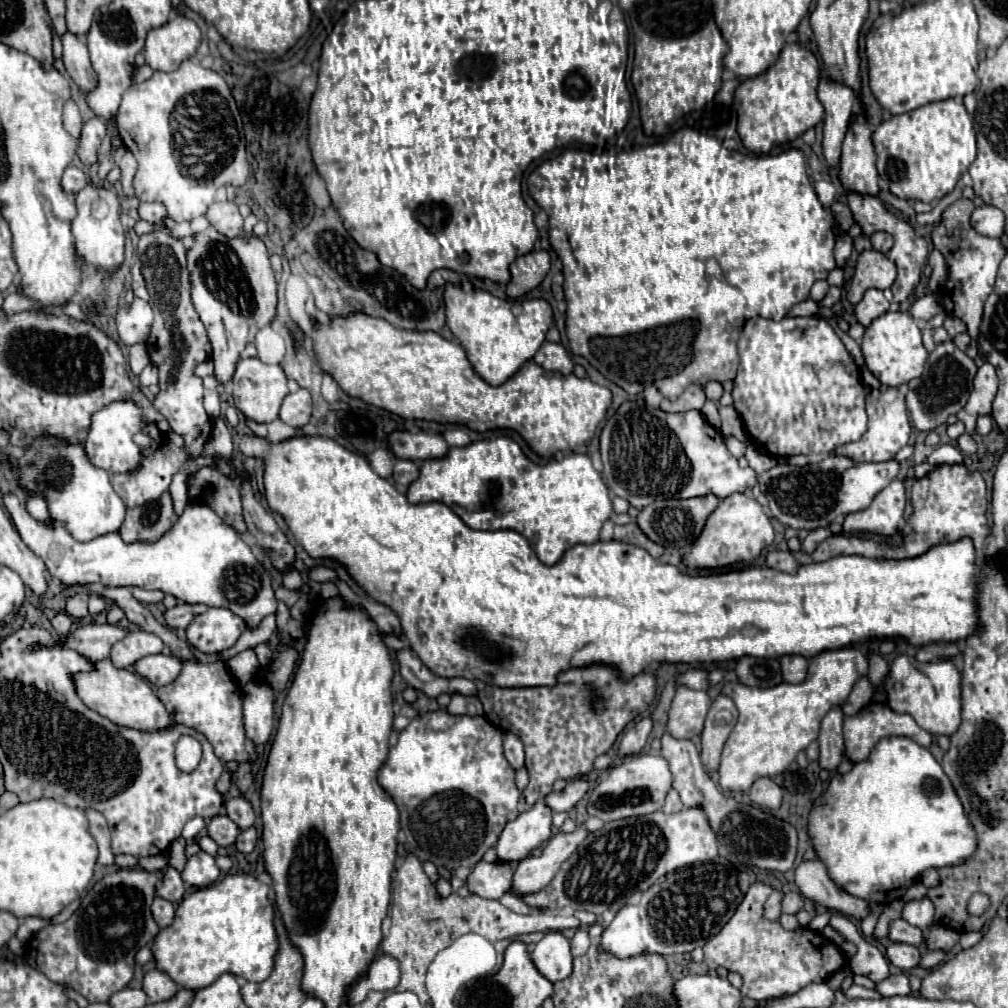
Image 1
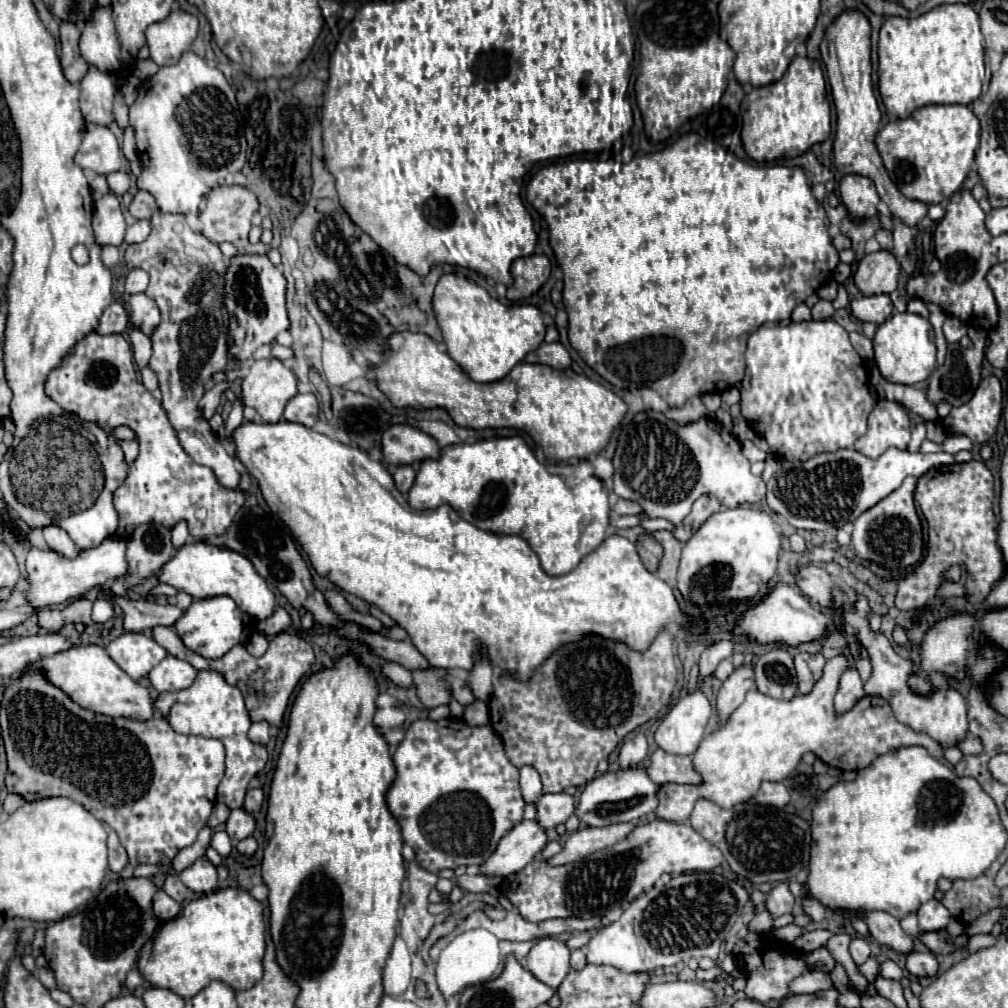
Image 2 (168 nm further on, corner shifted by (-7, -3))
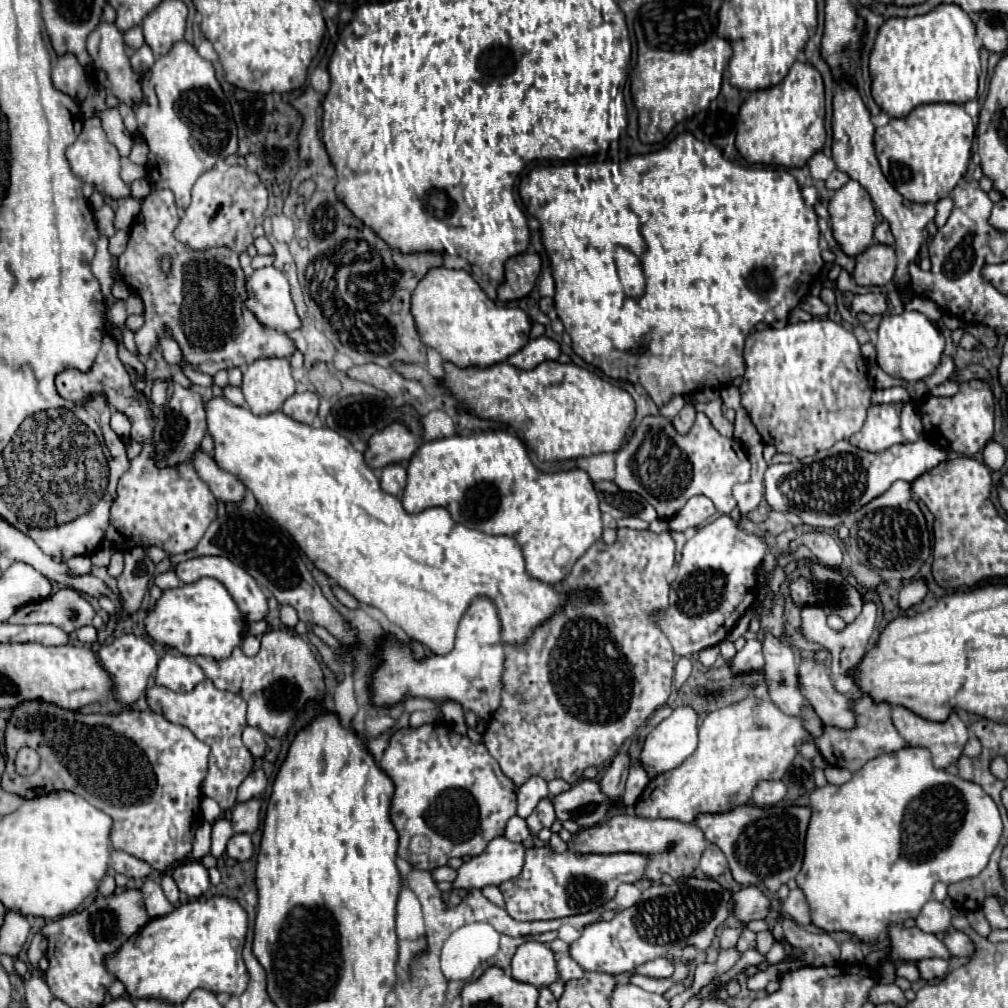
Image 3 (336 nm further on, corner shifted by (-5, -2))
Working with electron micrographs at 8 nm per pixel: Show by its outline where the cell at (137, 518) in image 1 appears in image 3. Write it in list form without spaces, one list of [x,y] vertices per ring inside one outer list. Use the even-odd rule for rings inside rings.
[[[135,546],[125,552],[125,570],[117,578],[121,606],[125,614],[139,610],[143,596],[147,594],[149,580],[155,576],[155,562],[147,554],[147,546]]]

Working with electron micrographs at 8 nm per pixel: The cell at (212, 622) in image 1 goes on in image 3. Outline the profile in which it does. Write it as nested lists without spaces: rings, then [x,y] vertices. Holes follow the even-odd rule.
[[[201,578],[193,584],[165,590],[153,612],[149,612],[145,630],[155,642],[177,648],[185,656],[211,656],[221,660],[229,658],[233,648],[245,638],[245,618],[221,582]]]

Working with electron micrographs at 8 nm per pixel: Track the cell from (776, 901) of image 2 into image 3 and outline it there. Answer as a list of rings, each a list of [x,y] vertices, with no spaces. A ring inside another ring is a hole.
[[[747,886],[747,888],[739,890],[737,894],[733,894],[733,902],[735,902],[737,918],[741,922],[767,918],[769,906],[771,906],[763,886]]]

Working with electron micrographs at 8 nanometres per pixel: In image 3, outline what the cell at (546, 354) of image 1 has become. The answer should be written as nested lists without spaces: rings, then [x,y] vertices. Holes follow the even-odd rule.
[[[541,336],[541,338],[529,340],[529,344],[523,350],[519,350],[517,354],[513,354],[507,362],[521,368],[521,370],[531,370],[539,362],[557,360],[559,354],[561,354],[561,346],[555,340],[551,340],[547,336]]]

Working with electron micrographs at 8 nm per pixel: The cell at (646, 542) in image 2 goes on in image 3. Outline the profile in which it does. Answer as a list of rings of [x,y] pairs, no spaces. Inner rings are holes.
[[[617,528],[617,540],[615,544],[607,546],[603,540],[595,542],[573,566],[573,572],[565,578],[563,588],[595,588],[601,596],[599,602],[571,602],[567,606],[563,606],[547,624],[535,628],[535,632],[531,634],[531,638],[523,644],[523,646],[505,646],[505,670],[501,676],[503,682],[503,692],[501,692],[501,706],[495,710],[493,718],[487,724],[487,730],[483,734],[483,744],[487,746],[489,754],[499,762],[503,774],[507,778],[511,778],[515,782],[515,786],[521,786],[523,782],[527,782],[531,776],[541,776],[545,782],[551,782],[555,778],[563,778],[565,782],[569,782],[571,786],[575,782],[581,780],[583,770],[589,766],[601,766],[605,764],[609,758],[613,758],[619,748],[623,746],[623,742],[627,738],[631,738],[637,728],[641,728],[649,716],[655,714],[657,708],[661,708],[673,688],[673,674],[675,674],[675,654],[673,648],[667,640],[667,636],[659,630],[659,626],[655,626],[653,622],[653,612],[663,612],[669,606],[669,582],[667,576],[673,568],[673,560],[675,560],[675,542],[669,536],[669,532],[663,534],[653,534],[649,530],[631,530],[631,528]]]

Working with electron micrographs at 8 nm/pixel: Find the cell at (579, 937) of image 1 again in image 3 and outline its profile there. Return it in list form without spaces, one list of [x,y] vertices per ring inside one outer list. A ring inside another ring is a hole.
[[[561,956],[561,958],[557,960],[557,968],[559,968],[559,976],[561,976],[563,982],[573,980],[573,978],[581,978],[583,972],[585,972],[571,956]]]

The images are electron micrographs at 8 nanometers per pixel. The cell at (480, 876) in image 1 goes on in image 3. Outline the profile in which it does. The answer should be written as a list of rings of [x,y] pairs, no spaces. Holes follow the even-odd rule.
[[[443,866],[439,870],[433,870],[431,874],[433,874],[435,882],[453,882],[457,878],[457,870],[453,870],[449,866]]]

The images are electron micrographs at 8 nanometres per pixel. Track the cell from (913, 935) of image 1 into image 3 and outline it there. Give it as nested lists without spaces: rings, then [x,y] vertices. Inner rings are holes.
[[[947,932],[941,936],[943,944],[947,946],[947,950],[953,954],[953,956],[959,956],[959,958],[965,958],[965,956],[971,956],[973,954],[973,942],[963,934],[963,932]]]

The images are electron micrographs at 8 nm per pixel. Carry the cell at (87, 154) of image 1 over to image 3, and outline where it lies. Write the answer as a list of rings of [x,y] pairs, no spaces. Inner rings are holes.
[[[99,118],[85,120],[77,142],[67,148],[67,160],[75,176],[79,176],[83,182],[95,184],[97,190],[103,190],[107,196],[113,196],[117,200],[129,196],[129,186],[125,186],[123,180],[119,178],[119,152],[115,150],[115,146],[111,146],[111,142],[107,142]]]

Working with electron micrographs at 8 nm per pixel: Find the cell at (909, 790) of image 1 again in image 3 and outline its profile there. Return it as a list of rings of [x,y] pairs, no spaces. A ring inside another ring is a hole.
[[[905,746],[905,748],[897,750],[897,752],[873,758],[861,770],[853,772],[853,778],[849,782],[841,784],[839,788],[833,786],[833,784],[817,788],[811,794],[811,810],[813,810],[813,816],[811,816],[809,830],[807,830],[805,858],[803,858],[803,868],[797,874],[797,884],[799,884],[799,888],[807,896],[807,902],[811,906],[813,924],[819,926],[819,928],[823,928],[823,930],[827,930],[827,932],[833,932],[833,930],[851,932],[857,938],[861,938],[863,942],[867,942],[867,944],[873,944],[877,940],[887,940],[887,930],[885,930],[887,922],[903,924],[907,918],[917,918],[921,906],[931,898],[935,882],[953,884],[953,882],[961,882],[965,878],[977,876],[987,866],[989,856],[997,848],[999,838],[1003,834],[1003,822],[1001,822],[999,808],[993,802],[993,798],[979,784],[967,782],[967,780],[963,780],[959,776],[953,776],[947,770],[935,768],[933,762],[931,762],[929,750],[925,750],[925,748],[913,748],[913,746]]]

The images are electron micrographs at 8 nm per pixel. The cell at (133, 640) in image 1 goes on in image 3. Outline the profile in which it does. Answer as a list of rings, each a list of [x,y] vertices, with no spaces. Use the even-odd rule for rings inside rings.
[[[125,634],[121,638],[113,638],[111,644],[103,644],[99,648],[97,656],[103,662],[105,670],[113,676],[113,682],[115,682],[115,692],[113,694],[115,694],[115,698],[125,702],[125,704],[133,704],[145,692],[147,680],[155,672],[157,660],[159,660],[153,644],[145,638],[135,636],[135,634]]]

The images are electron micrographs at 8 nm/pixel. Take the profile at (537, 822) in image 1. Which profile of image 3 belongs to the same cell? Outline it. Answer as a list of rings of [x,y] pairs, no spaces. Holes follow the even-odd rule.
[[[505,836],[493,838],[487,844],[483,854],[473,856],[469,862],[457,870],[457,878],[453,888],[485,888],[485,886],[499,886],[523,870],[525,846],[521,842],[511,842]]]

